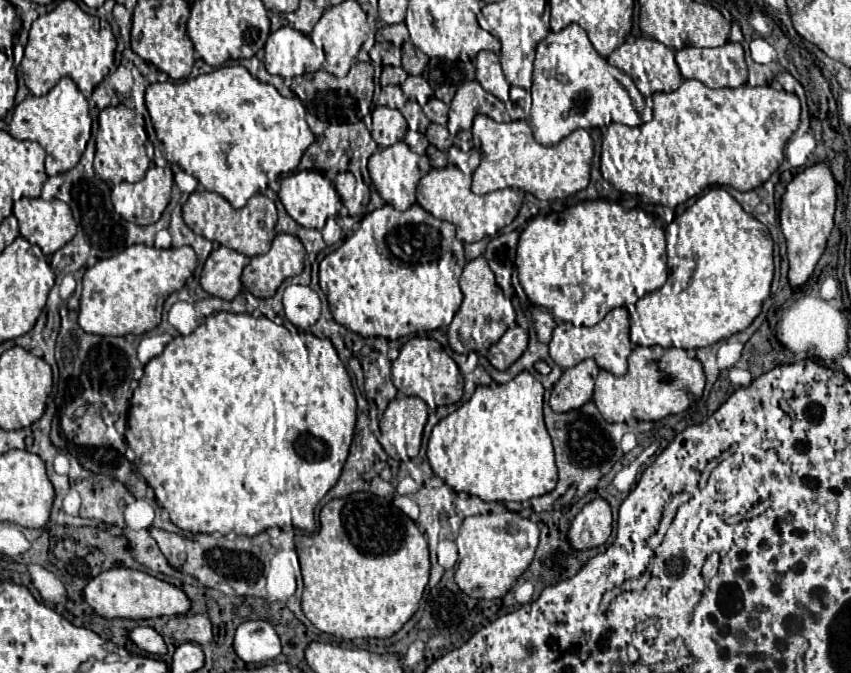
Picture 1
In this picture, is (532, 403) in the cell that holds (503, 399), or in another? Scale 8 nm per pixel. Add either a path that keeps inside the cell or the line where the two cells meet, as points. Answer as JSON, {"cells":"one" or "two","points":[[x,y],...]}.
{"cells":"one","points":[[508,390],[532,402]]}

